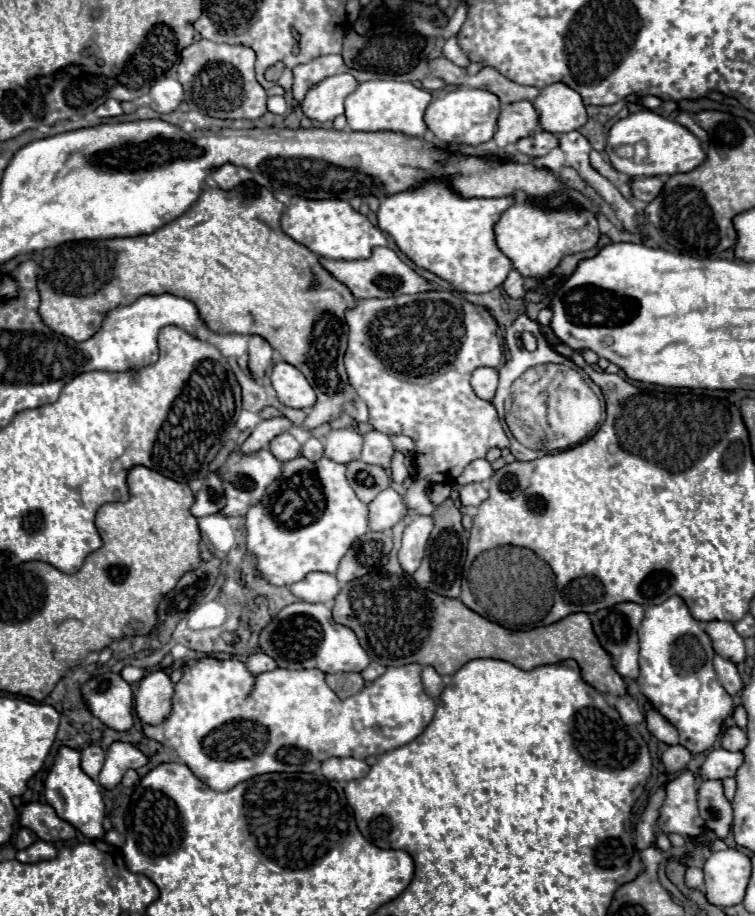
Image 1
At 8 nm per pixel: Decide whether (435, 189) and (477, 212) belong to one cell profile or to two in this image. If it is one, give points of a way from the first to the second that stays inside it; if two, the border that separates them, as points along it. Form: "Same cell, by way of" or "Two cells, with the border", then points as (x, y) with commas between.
Same cell, by way of (445, 194), (469, 215)

